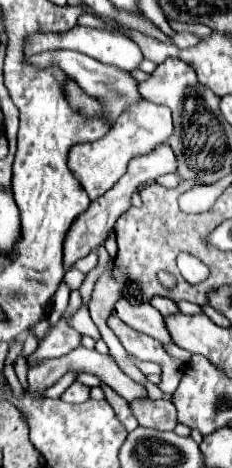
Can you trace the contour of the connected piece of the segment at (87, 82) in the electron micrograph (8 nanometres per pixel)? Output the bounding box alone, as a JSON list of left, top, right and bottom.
[26,51,143,121]

